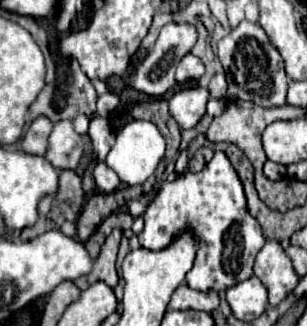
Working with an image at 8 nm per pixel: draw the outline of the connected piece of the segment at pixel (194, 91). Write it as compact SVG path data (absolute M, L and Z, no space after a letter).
M203 87L181 89L169 99L169 113L179 123L181 129L193 129L205 115L205 105L209 91Z

